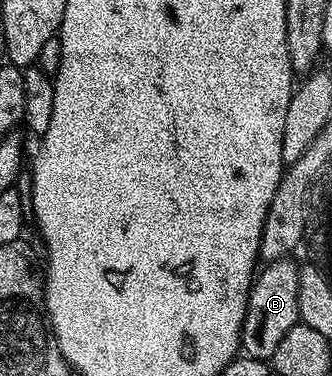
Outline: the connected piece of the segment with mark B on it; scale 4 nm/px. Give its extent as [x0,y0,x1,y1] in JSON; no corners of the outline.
[241,257,301,359]

